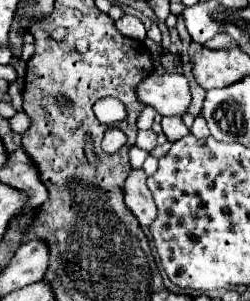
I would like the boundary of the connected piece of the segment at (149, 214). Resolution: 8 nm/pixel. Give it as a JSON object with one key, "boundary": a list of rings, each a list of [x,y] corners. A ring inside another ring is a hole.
{"boundary":[[[139,169],[139,171],[131,171],[131,175],[125,181],[125,203],[127,207],[135,213],[135,217],[139,219],[139,225],[143,227],[143,231],[149,237],[149,225],[151,221],[155,221],[155,201],[151,197],[151,191],[147,189],[145,183],[147,175]]]}

